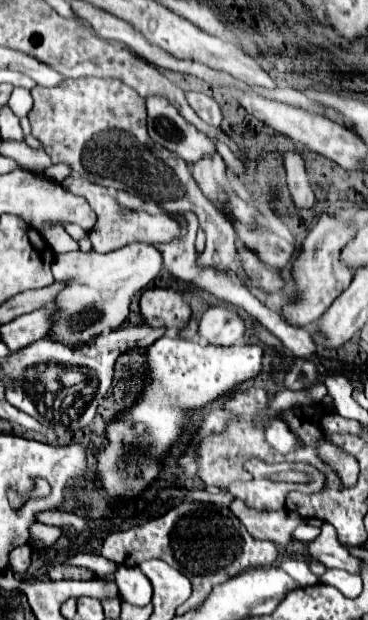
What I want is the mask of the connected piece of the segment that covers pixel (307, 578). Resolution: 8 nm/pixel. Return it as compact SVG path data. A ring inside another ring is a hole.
M285 560L281 562L281 568L293 576L301 586L313 586L317 584L317 576L307 568L305 562L299 562L299 560Z

